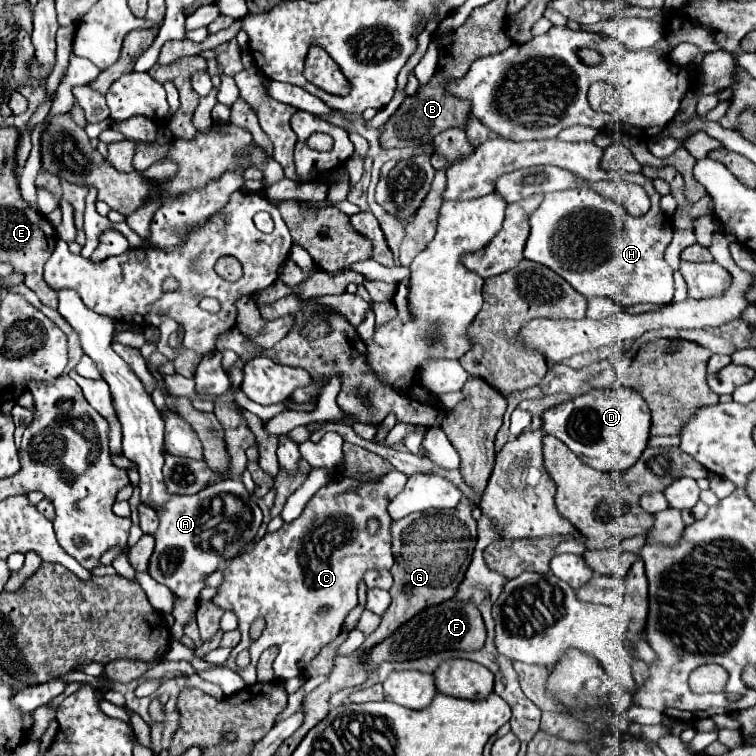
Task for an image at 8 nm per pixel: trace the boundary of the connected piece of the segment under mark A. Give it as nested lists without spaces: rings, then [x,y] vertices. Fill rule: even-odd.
[[[60,290],[58,292],[58,312],[62,314],[62,318],[80,334],[80,342],[82,342],[82,348],[84,352],[96,362],[102,378],[108,382],[110,386],[110,394],[112,394],[112,402],[114,402],[114,408],[118,412],[118,420],[122,424],[122,430],[124,430],[124,440],[122,440],[122,448],[124,448],[124,456],[134,460],[138,464],[138,472],[140,472],[140,504],[146,504],[150,508],[154,508],[158,512],[158,520],[160,520],[160,526],[158,530],[154,532],[154,540],[156,540],[156,546],[154,546],[154,554],[150,556],[150,564],[148,564],[148,574],[168,586],[172,590],[172,594],[176,596],[176,600],[180,602],[174,602],[174,610],[172,610],[172,616],[176,618],[176,624],[174,628],[170,628],[170,632],[175,641],[180,641],[184,634],[184,626],[194,618],[196,614],[196,608],[198,608],[198,600],[200,600],[200,590],[204,588],[204,578],[210,576],[212,572],[216,572],[220,568],[220,564],[224,560],[230,560],[234,556],[240,554],[240,548],[244,542],[254,542],[256,538],[256,532],[262,524],[262,512],[258,508],[258,504],[254,502],[254,498],[246,492],[246,490],[232,490],[232,482],[216,482],[216,484],[210,484],[208,488],[204,488],[202,492],[194,494],[194,496],[172,496],[168,494],[166,490],[166,484],[164,484],[164,478],[160,474],[160,468],[164,466],[164,456],[162,456],[162,448],[164,448],[164,420],[158,412],[156,406],[152,406],[152,398],[150,394],[146,392],[144,384],[140,382],[140,378],[132,372],[132,368],[112,350],[112,332],[114,332],[114,322],[108,318],[108,316],[100,316],[92,310],[88,310],[80,296],[72,290]],[[212,498],[222,498],[224,502],[228,500],[234,500],[236,506],[228,506],[224,504],[224,512],[218,514],[218,512],[210,512],[210,500]]]

